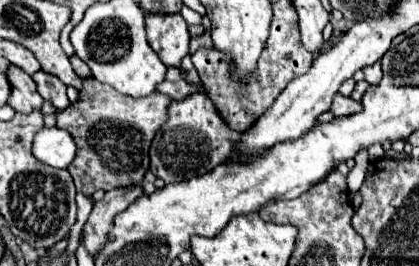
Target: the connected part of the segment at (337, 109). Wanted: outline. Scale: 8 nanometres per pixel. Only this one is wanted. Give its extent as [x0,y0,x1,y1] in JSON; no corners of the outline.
[330,93,360,117]

